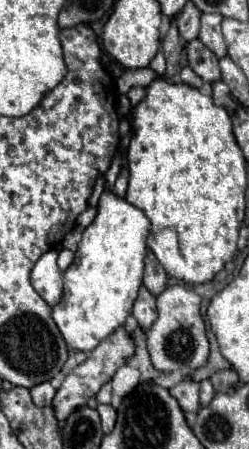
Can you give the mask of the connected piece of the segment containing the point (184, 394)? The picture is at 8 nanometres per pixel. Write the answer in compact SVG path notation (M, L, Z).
M184 380L170 390L170 394L180 402L184 412L198 412L200 408L198 392L200 392L200 384L194 380Z

